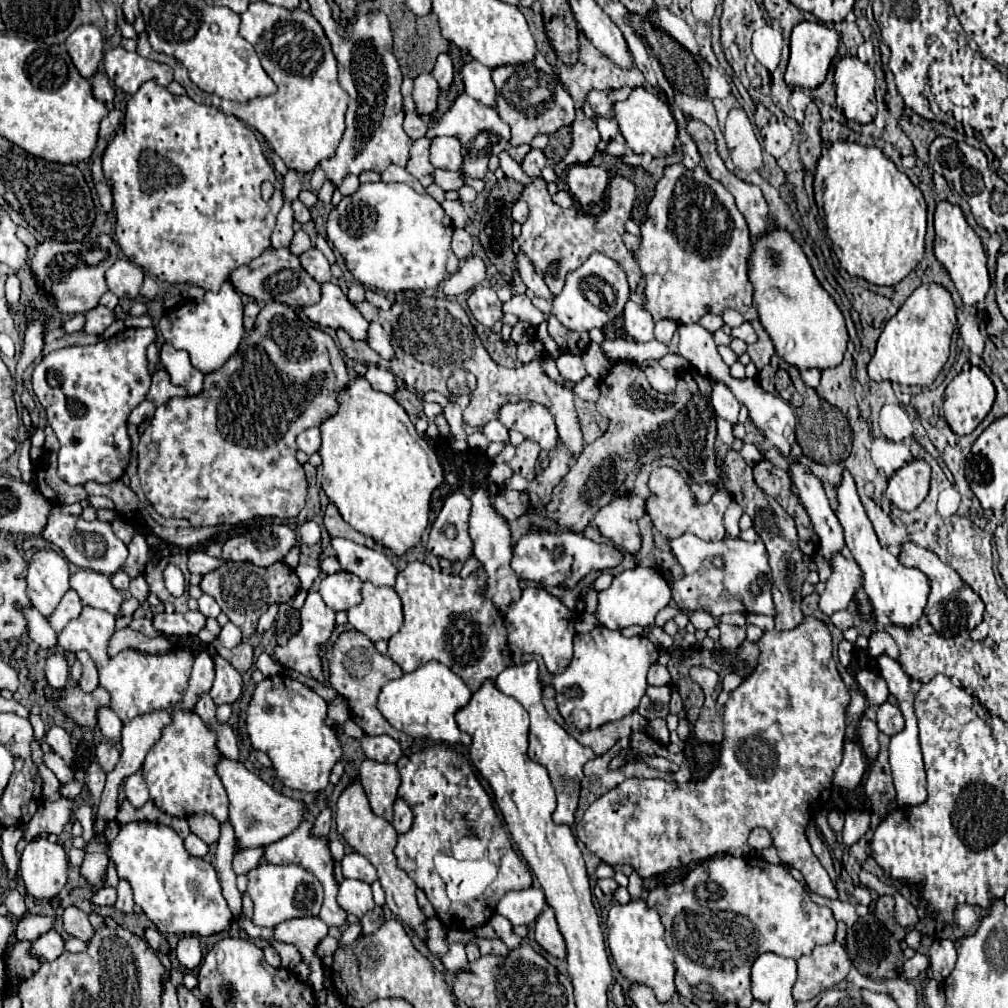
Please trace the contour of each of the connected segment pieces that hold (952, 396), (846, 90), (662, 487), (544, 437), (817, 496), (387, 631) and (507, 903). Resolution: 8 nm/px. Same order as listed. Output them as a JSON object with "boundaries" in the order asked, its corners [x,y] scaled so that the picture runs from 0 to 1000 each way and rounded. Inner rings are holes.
{"boundaries":[[[[969,365],[951,369],[938,387],[934,412],[943,427],[951,433],[963,431],[969,421],[981,411],[987,399],[987,383],[981,373]]],[[[836,56],[828,65],[830,105],[842,119],[860,123],[868,115],[868,71],[850,56]]],[[[654,462],[644,470],[644,486],[646,492],[642,494],[642,510],[648,516],[648,522],[652,528],[656,528],[662,534],[672,534],[680,528],[689,530],[695,536],[711,538],[719,534],[719,522],[717,522],[717,510],[725,500],[723,490],[709,490],[701,500],[693,500],[684,478],[678,476],[678,472],[668,466],[666,462]]],[[[511,399],[495,405],[493,417],[505,425],[517,429],[521,435],[535,438],[539,446],[555,440],[551,415],[547,407],[533,399]]],[[[785,458],[785,468],[787,468],[789,480],[791,480],[795,498],[814,536],[813,548],[820,556],[824,556],[824,552],[838,542],[836,524],[834,524],[828,508],[822,502],[822,496],[820,496],[820,490],[816,486],[814,478],[799,462],[795,462],[791,458]]],[[[360,577],[360,597],[348,603],[346,619],[360,627],[368,637],[386,635],[400,619],[400,605],[394,587],[388,581],[370,581]]],[[[537,881],[503,885],[493,897],[493,905],[501,909],[509,919],[529,917],[531,911],[539,905],[539,901],[541,901],[541,887]]]]}

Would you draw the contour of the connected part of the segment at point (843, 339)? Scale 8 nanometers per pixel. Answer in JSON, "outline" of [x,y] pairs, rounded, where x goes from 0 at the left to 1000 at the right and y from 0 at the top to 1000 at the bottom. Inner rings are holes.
{"outline":[[[769,228],[747,240],[743,276],[749,286],[747,302],[751,302],[755,321],[779,359],[791,363],[795,369],[805,365],[820,367],[834,361],[842,339],[836,312],[811,280],[801,254],[783,230]]]}

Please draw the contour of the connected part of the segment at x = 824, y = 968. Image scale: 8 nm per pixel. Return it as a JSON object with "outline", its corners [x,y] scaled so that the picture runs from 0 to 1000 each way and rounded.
{"outline":[[[832,935],[811,938],[805,948],[791,952],[793,970],[787,978],[789,992],[805,992],[811,986],[836,974],[842,966],[844,952]]]}

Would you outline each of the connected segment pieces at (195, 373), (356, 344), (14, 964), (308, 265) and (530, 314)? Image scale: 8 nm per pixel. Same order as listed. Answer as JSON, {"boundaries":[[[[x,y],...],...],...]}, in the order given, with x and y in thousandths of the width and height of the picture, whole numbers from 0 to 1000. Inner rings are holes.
{"boundaries":[[[[170,341],[160,343],[160,361],[170,373],[170,379],[174,383],[186,385],[186,389],[197,391],[201,385],[201,369],[197,369],[193,363],[189,363],[188,353],[182,347],[174,347]]],[[[334,327],[334,337],[340,345],[340,349],[352,357],[352,359],[358,359],[358,361],[374,361],[374,353],[372,349],[366,347],[366,343],[360,339],[360,337],[350,337],[342,327]]],[[[17,935],[7,952],[7,960],[23,972],[31,970],[41,958],[41,954],[29,946],[29,938],[31,938],[31,935]]],[[[309,246],[309,248],[301,250],[297,256],[299,256],[299,264],[305,268],[305,272],[309,276],[313,276],[313,280],[322,282],[328,278],[328,266],[326,266],[326,260],[320,254],[320,250],[316,250],[314,246]]],[[[521,292],[519,294],[509,294],[503,302],[499,302],[499,310],[509,310],[515,317],[525,319],[529,325],[533,325],[537,319],[543,317],[543,313],[537,308],[533,308]]]]}

